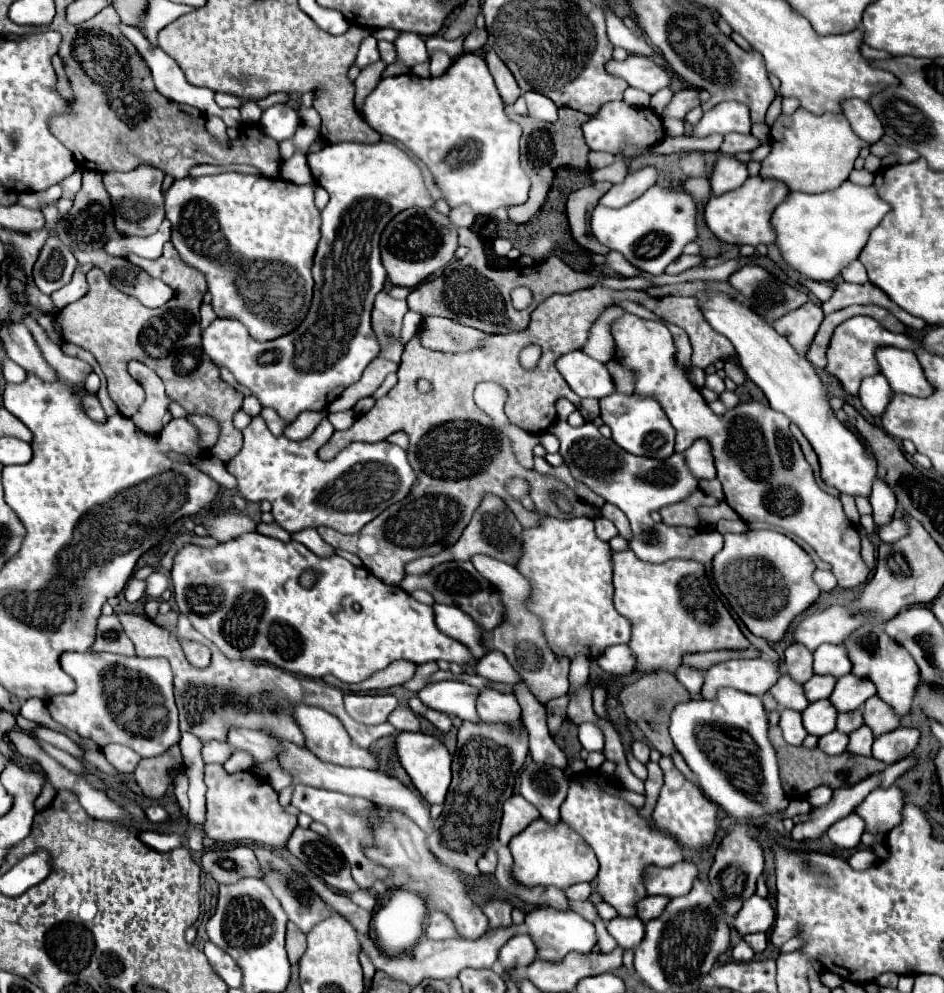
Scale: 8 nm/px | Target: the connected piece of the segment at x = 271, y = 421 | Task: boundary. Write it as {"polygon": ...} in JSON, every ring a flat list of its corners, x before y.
{"polygon":[[263,408,261,416,265,418,265,422,267,422,267,426,269,426,272,434,275,434,275,436,283,436,283,430,287,428,289,423,285,422,273,408]]}

